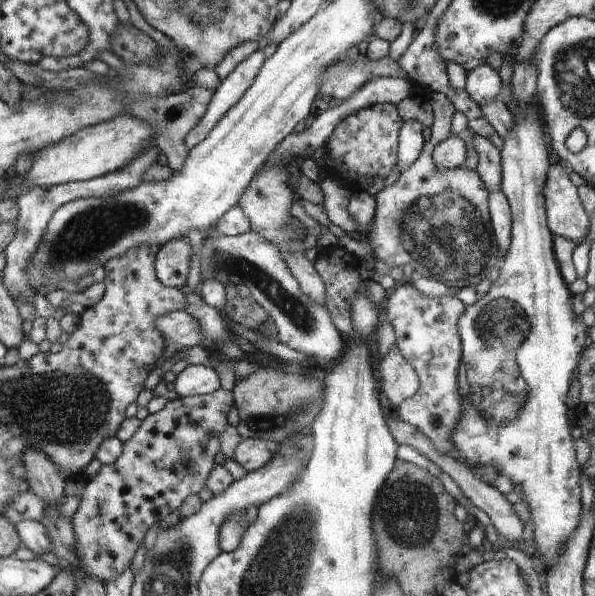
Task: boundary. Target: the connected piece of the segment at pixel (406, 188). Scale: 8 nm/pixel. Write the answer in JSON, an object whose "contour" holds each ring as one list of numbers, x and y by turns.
{"contour":[[432,92,429,104,434,115,434,122,430,127,431,137,422,147,418,161,405,171,401,171,397,182,384,187,374,196,377,213,374,215,374,222,370,223,367,241,374,255,382,259,389,267,407,267,407,264,410,264,415,273,442,280,452,289,460,291,463,287,476,286,482,279,489,276,489,269,499,264,499,259,493,259,497,257,495,243,491,241,491,233,485,227,493,221,490,218,489,189,483,183,482,176,475,170,470,170,465,166,455,169,435,167,433,160,435,146,450,136,450,120,457,111,454,103,451,103,451,100,441,92]]}

